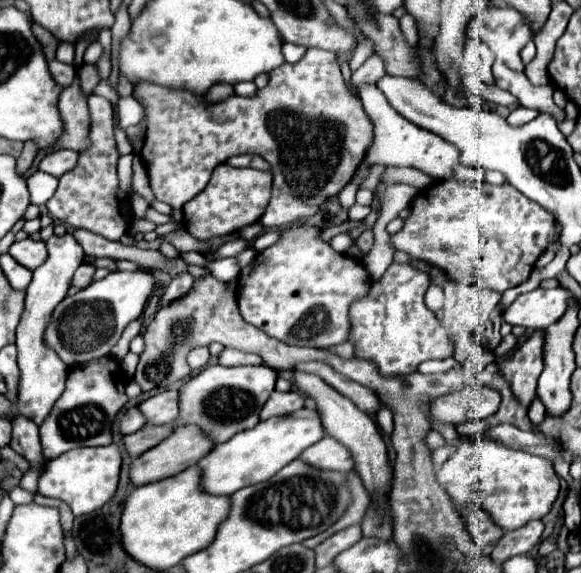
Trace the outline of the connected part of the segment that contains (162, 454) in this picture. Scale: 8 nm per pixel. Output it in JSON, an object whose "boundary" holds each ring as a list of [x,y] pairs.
{"boundary":[[[186,424],[182,428],[174,428],[174,432],[164,442],[160,442],[156,448],[150,448],[142,456],[134,458],[134,462],[130,466],[130,480],[134,486],[142,486],[142,484],[150,484],[150,482],[156,482],[160,478],[168,478],[172,474],[178,474],[184,468],[194,466],[214,446],[216,444],[212,444],[212,440],[208,440],[204,436],[204,432],[200,432],[200,428],[192,428],[192,424]]]}

